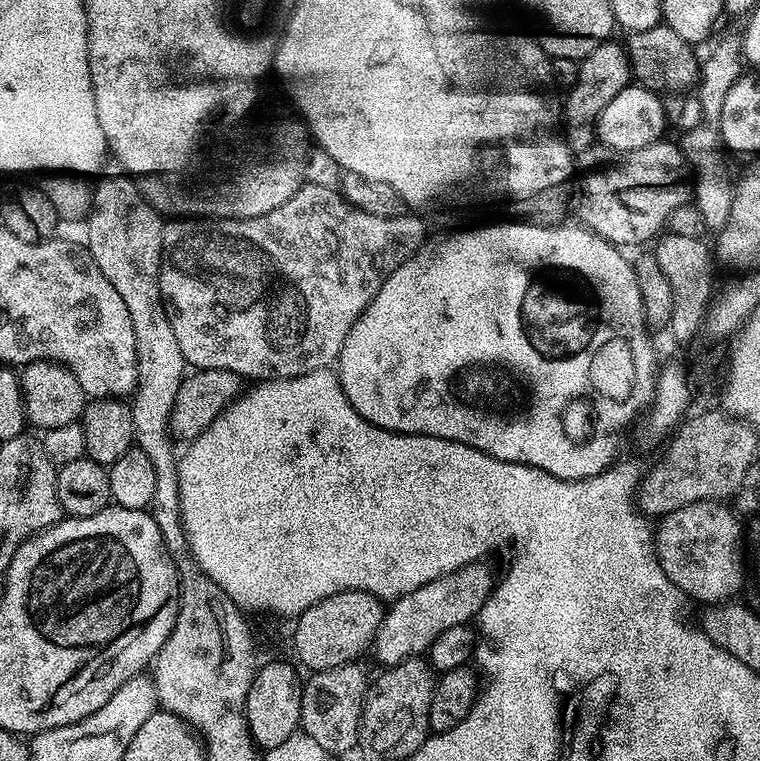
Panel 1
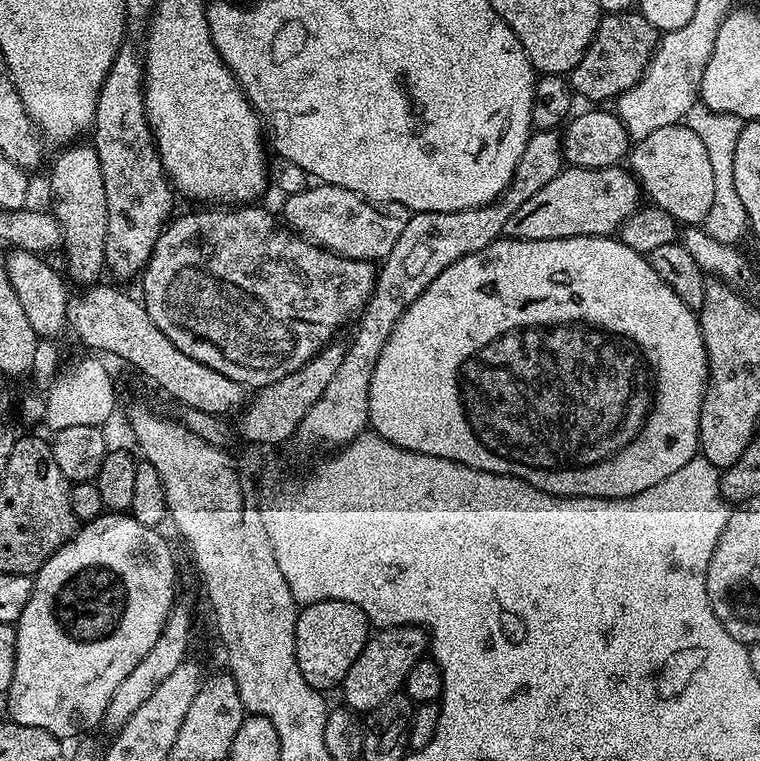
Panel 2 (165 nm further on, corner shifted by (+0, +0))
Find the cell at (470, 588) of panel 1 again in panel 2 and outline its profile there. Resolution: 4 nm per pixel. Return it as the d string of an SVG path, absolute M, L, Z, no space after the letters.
M415 624L381 628L375 634L369 635L362 654L354 658L354 666L350 666L344 679L343 703L357 714L367 714L382 706L382 702L386 702L403 689L404 680L410 674L412 667L425 655L429 644L430 640L425 629Z

